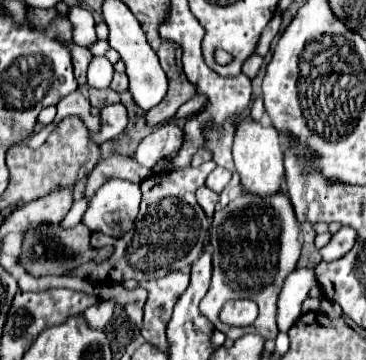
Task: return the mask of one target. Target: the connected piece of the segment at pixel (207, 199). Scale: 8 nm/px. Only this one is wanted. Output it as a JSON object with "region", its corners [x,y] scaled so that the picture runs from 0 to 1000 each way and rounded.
{"region":[[[544,519],[533,542],[538,542],[538,564],[555,575],[560,597],[566,597],[566,603],[577,603],[577,597],[582,597],[582,586],[587,586],[587,569],[598,564],[598,542],[593,542],[587,531],[566,525],[566,519]]]}

